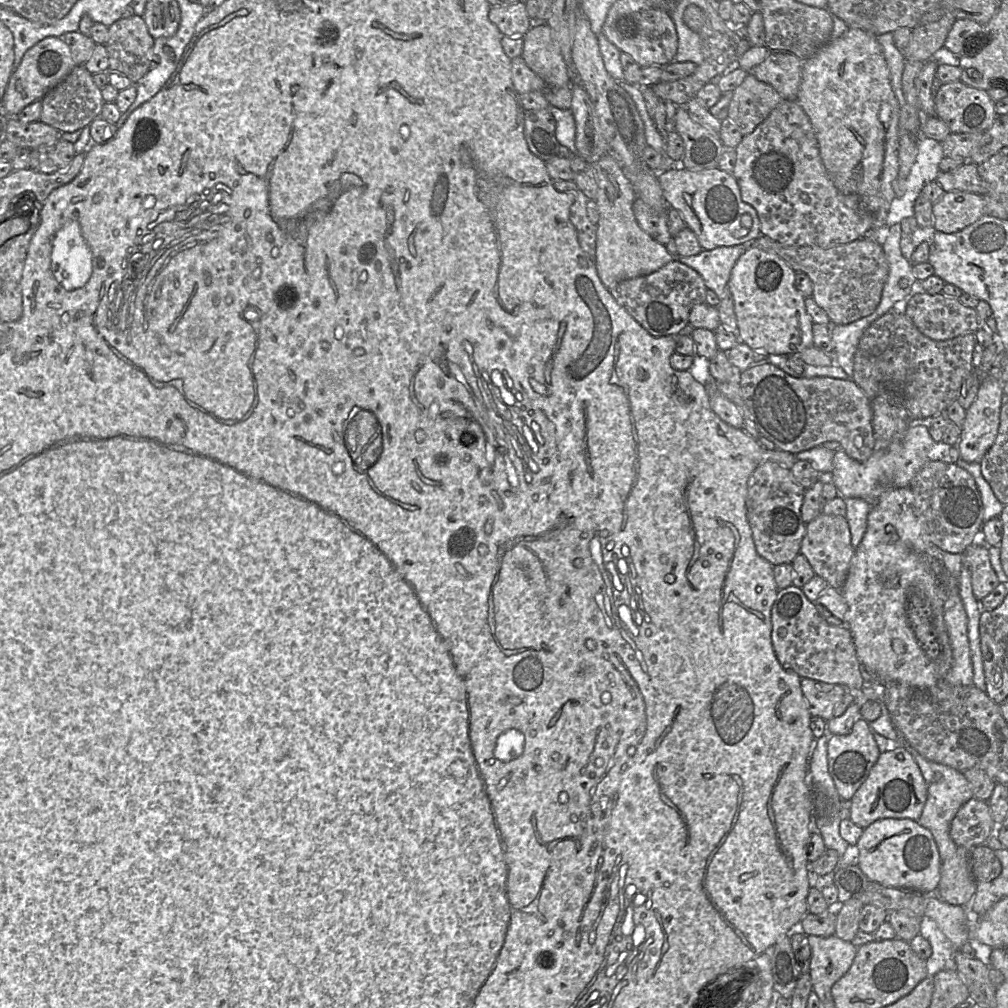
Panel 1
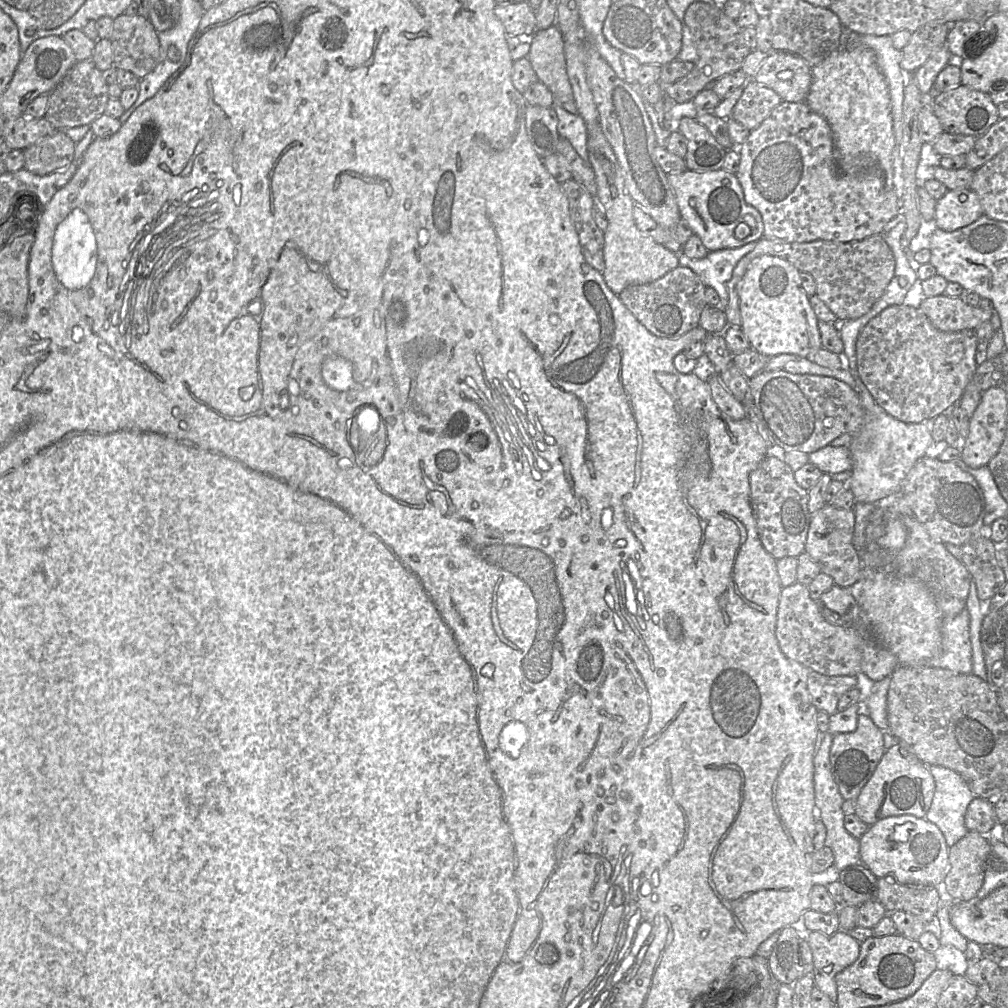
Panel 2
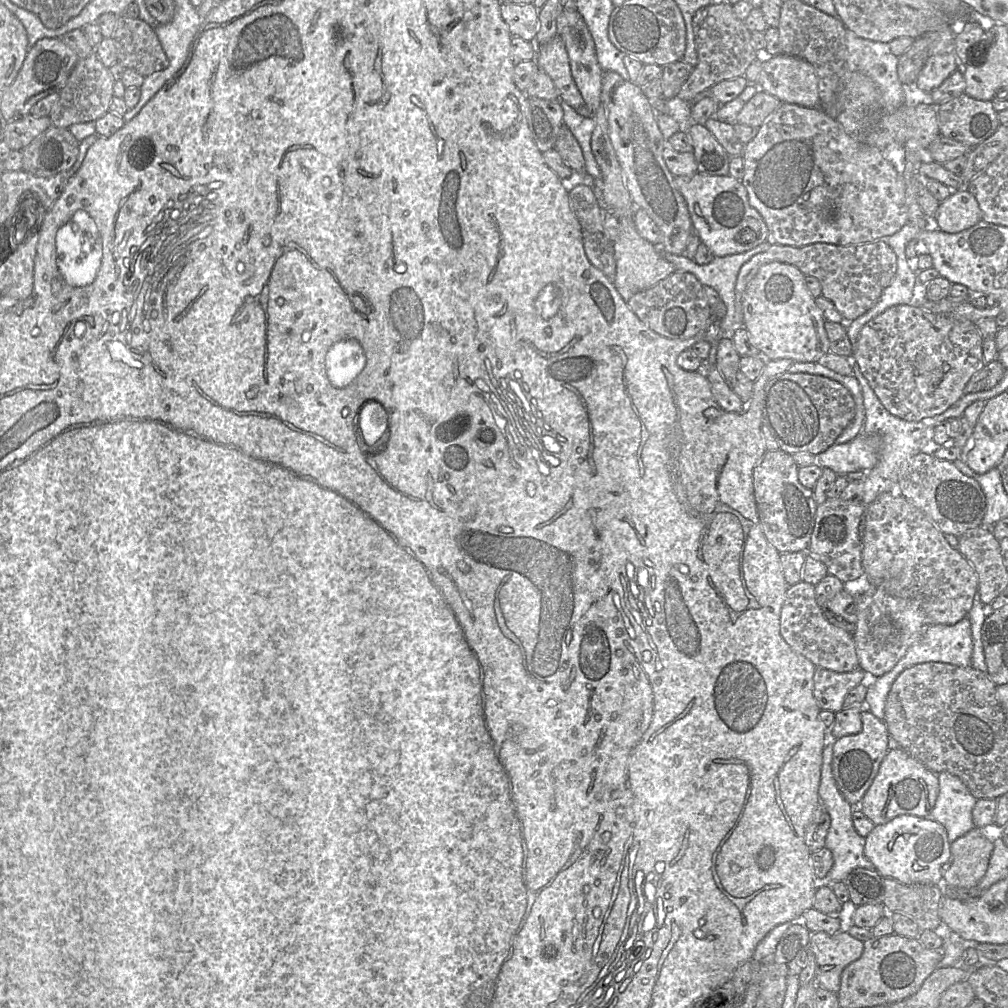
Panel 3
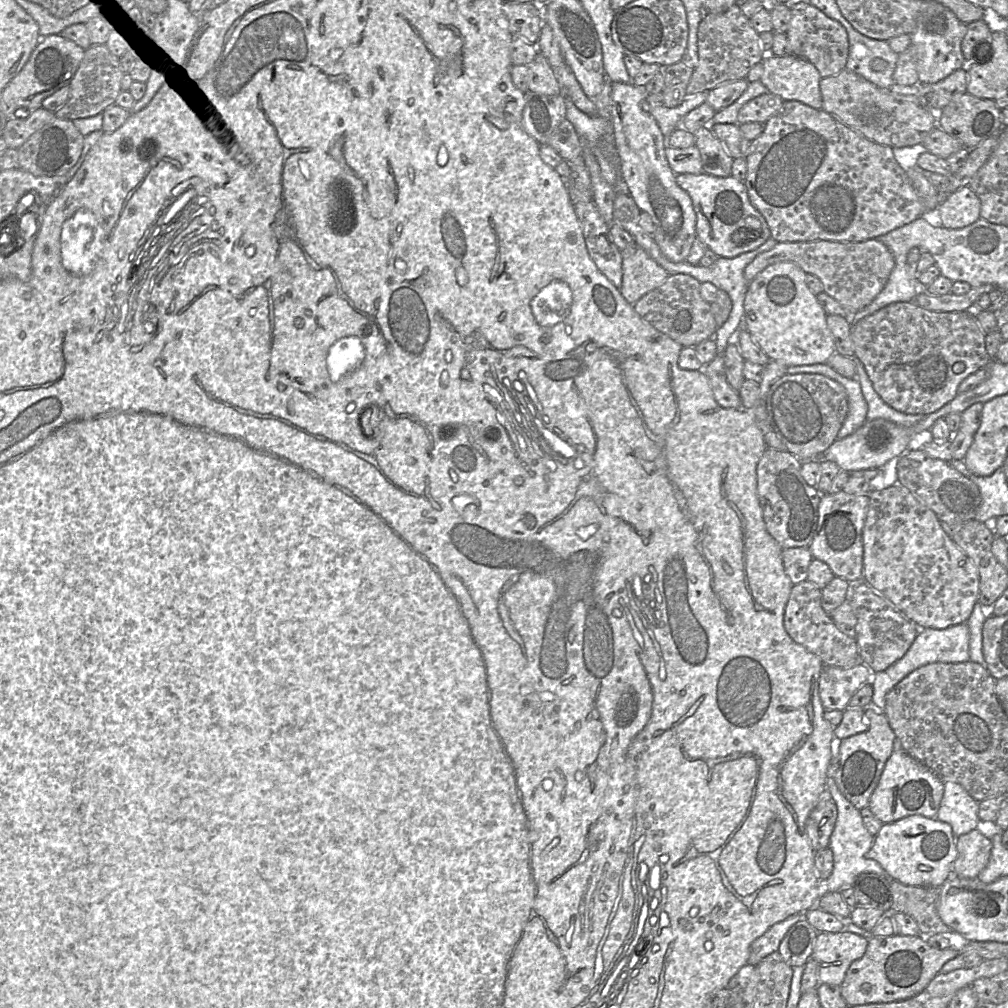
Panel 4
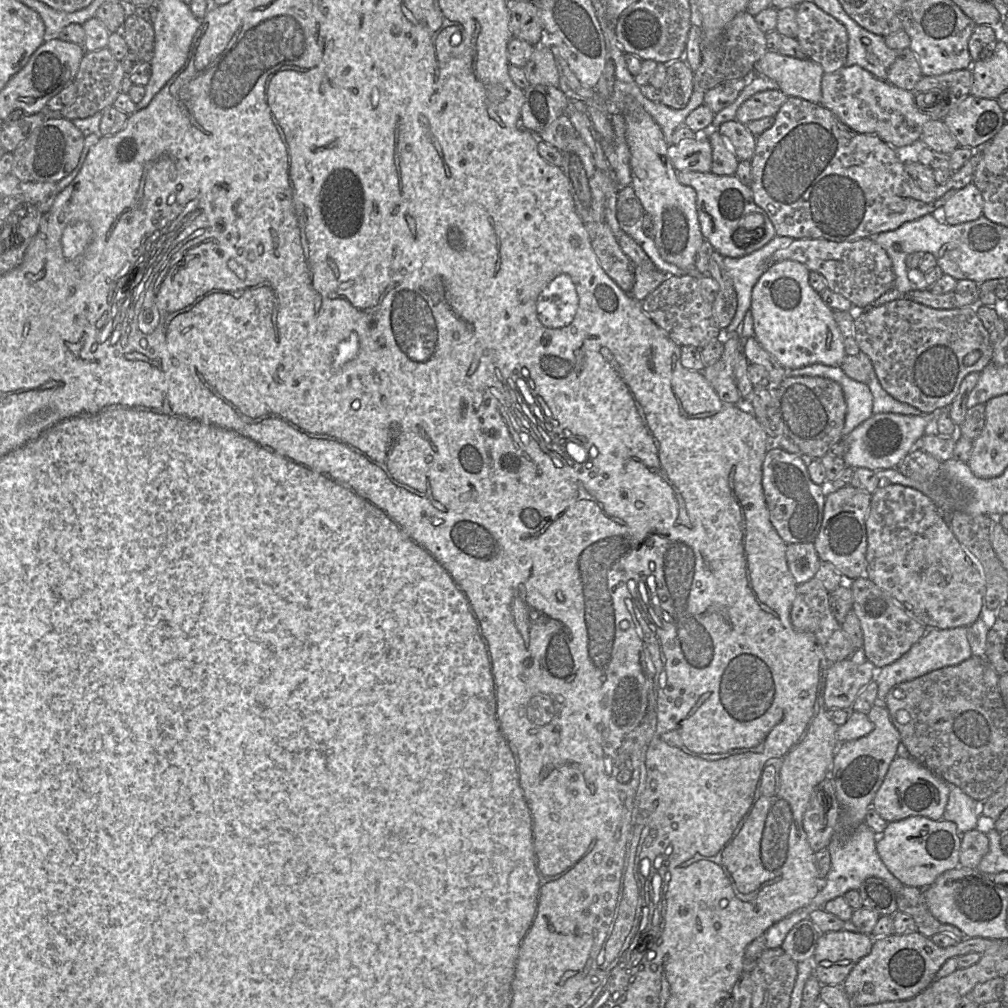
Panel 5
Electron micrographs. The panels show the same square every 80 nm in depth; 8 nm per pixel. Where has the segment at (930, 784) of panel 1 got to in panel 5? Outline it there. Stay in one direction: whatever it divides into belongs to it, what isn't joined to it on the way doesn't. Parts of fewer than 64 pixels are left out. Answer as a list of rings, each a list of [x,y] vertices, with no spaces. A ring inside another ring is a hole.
[[[954,784],[948,786],[949,795],[943,819],[954,822],[960,834],[989,824],[984,817],[976,815],[976,802],[979,801],[975,801]]]

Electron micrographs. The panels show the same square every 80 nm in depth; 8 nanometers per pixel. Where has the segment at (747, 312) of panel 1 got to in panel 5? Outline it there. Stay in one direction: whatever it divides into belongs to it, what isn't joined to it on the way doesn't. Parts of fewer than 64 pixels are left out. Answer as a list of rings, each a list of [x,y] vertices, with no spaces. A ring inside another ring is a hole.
[[[796,261],[772,264],[752,289],[754,338],[787,371],[813,364],[840,367],[846,356],[841,332],[831,310],[809,284],[808,268]]]

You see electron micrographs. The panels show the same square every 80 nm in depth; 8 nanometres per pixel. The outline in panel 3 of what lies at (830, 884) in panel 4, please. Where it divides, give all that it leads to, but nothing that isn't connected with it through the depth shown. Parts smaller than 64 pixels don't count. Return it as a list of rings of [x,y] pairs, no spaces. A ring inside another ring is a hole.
[[[827,731],[827,739],[822,755],[821,779],[819,785],[821,808],[829,814],[831,819],[831,824],[825,842],[825,847],[832,852],[834,859],[833,866],[825,878],[825,881],[829,885],[834,882],[843,881],[847,875],[856,868],[875,870],[873,863],[867,859],[864,854],[865,838],[857,833],[853,825],[852,813],[855,807],[844,799],[833,776],[832,759],[833,747],[836,740],[837,739],[835,739],[831,733],[828,733]]]

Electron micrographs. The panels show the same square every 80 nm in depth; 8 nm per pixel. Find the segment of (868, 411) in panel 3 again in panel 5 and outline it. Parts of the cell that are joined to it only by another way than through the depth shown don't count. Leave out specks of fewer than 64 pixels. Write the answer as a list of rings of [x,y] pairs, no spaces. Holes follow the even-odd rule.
[[[860,351],[860,353],[858,354],[858,358],[865,367],[869,375],[868,387],[873,396],[873,409],[872,409],[873,414],[894,413],[894,414],[912,415],[912,416],[925,415],[925,413],[921,412],[917,408],[910,406],[906,403],[899,402],[893,397],[891,397],[881,387],[869,357]]]

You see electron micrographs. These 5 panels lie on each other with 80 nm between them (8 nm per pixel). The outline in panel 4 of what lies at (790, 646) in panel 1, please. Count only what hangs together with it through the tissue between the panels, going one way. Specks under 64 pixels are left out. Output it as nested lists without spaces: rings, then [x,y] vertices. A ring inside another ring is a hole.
[[[804,580],[792,586],[784,611],[784,627],[790,637],[811,653],[817,655],[823,666],[851,668],[860,662],[856,640],[842,633],[821,605],[821,589]]]

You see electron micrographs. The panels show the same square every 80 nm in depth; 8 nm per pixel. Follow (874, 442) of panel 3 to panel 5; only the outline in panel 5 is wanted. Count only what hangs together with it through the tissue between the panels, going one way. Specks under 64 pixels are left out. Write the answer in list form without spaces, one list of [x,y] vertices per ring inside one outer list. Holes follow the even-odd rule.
[[[937,409],[931,413],[925,413],[924,416],[894,413],[873,414],[844,437],[847,451],[842,458],[846,466],[854,469],[867,468],[874,471],[896,468],[915,447],[915,442],[924,435],[928,424],[941,410],[946,409]]]

